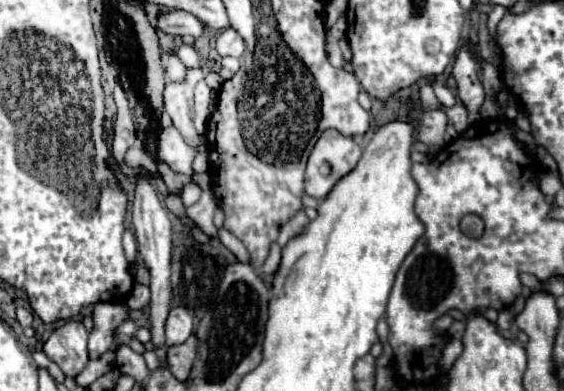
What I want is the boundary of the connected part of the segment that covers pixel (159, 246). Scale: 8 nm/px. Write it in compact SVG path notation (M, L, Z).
M140 175L140 181L136 185L136 197L134 197L134 207L132 207L132 225L134 225L134 235L138 241L138 251L142 261L146 263L150 271L150 291L152 291L152 301L150 301L150 333L152 333L152 343L154 351L160 359L160 367L168 367L166 355L168 355L168 345L164 341L164 327L166 327L166 317L170 311L170 301L172 301L172 285L170 285L170 253L172 253L172 223L168 219L166 207L160 203L154 185L150 185L150 179L146 175Z

